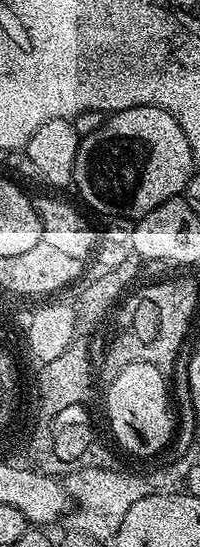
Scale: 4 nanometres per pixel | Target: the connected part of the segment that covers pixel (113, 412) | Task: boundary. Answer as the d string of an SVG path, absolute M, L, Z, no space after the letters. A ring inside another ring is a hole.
M123 363L117 368L114 380L106 387L106 419L114 439L134 455L154 455L165 452L175 437L176 411L172 406L172 391L168 386L167 372L156 369L151 363Z

